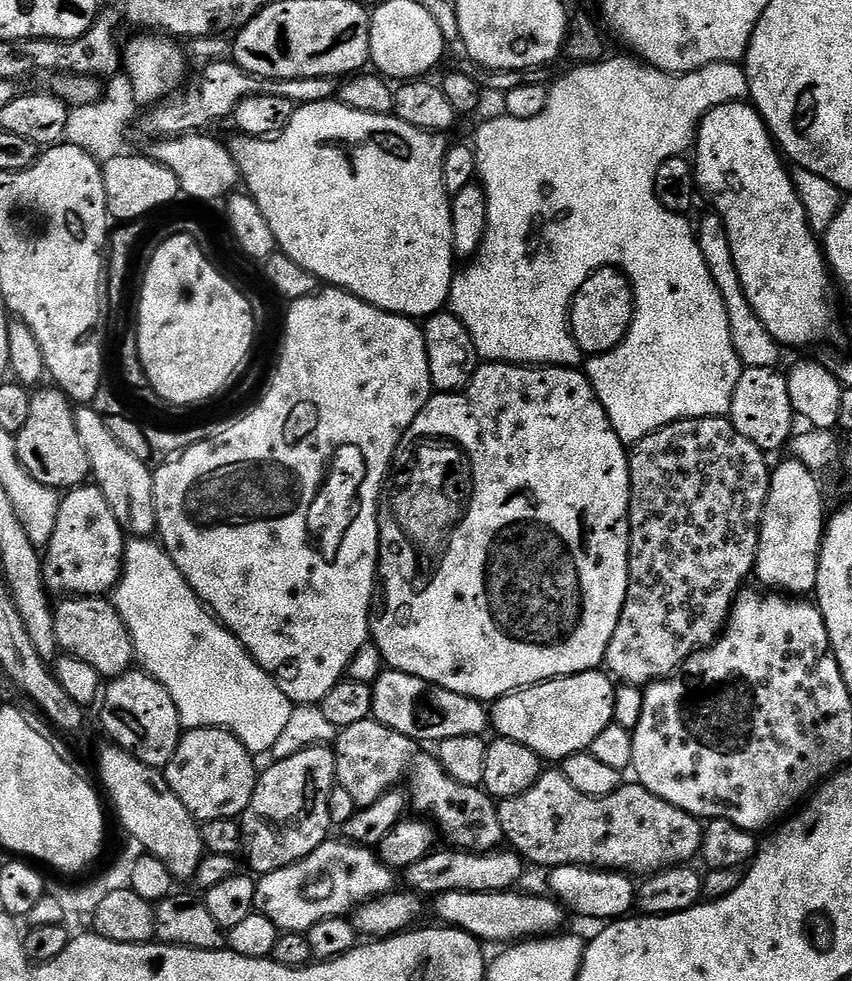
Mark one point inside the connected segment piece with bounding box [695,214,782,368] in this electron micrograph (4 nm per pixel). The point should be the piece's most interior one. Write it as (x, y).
(756, 348)

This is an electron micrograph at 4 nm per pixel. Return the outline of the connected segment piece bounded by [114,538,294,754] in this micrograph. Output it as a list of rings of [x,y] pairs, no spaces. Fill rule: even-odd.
[[[132,538],[125,543],[124,567],[114,589],[114,603],[132,635],[139,667],[153,676],[168,691],[170,698],[174,698],[180,723],[185,729],[225,728],[238,737],[248,752],[271,753],[282,730],[289,724],[294,707],[292,700],[278,690],[274,678],[254,662],[235,634],[205,608],[176,563],[155,539]]]

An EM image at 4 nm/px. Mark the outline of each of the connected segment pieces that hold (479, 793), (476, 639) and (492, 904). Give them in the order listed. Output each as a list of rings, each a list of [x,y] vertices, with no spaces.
[[[374,718],[363,720],[354,726],[346,726],[339,729],[334,741],[334,751],[336,754],[336,784],[348,791],[350,798],[354,798],[357,808],[365,808],[378,798],[382,798],[387,792],[393,791],[396,784],[403,776],[408,776],[407,795],[410,797],[411,807],[416,807],[417,813],[430,818],[431,823],[438,829],[439,835],[449,840],[453,849],[462,852],[474,852],[483,854],[485,852],[495,852],[505,843],[502,834],[502,822],[498,822],[498,804],[493,797],[489,796],[480,786],[466,786],[450,774],[440,765],[439,759],[428,752],[420,752],[421,745],[415,740],[406,738],[394,730],[390,730],[384,724],[379,724]]]
[[[484,362],[477,367],[472,381],[464,391],[433,395],[418,414],[418,418],[414,418],[414,422],[408,427],[410,436],[418,432],[420,440],[420,422],[432,422],[432,412],[436,412],[436,416],[438,412],[444,412],[446,416],[452,416],[450,422],[454,422],[454,426],[464,426],[456,430],[456,436],[470,448],[470,455],[466,457],[474,458],[474,467],[470,470],[478,470],[478,486],[480,478],[484,476],[486,488],[478,488],[472,512],[468,512],[464,528],[460,528],[460,532],[456,532],[452,540],[448,560],[436,560],[436,524],[412,524],[412,508],[404,508],[404,504],[390,502],[380,504],[378,611],[370,621],[370,640],[378,646],[385,665],[391,671],[422,678],[446,690],[454,690],[454,694],[466,694],[481,702],[495,702],[501,696],[516,692],[519,688],[529,688],[531,684],[540,684],[543,680],[555,680],[557,676],[573,676],[579,672],[599,669],[605,663],[604,655],[610,646],[610,638],[614,638],[614,630],[618,626],[622,606],[626,602],[630,550],[628,511],[632,483],[628,465],[629,449],[620,441],[618,434],[614,434],[610,418],[606,418],[606,410],[602,410],[602,402],[598,402],[587,375],[576,368]]]
[[[509,890],[507,892],[443,892],[435,897],[430,904],[430,912],[437,916],[441,925],[449,928],[460,928],[470,933],[481,942],[493,940],[499,946],[507,945],[509,942],[523,942],[529,938],[543,938],[559,933],[564,924],[566,912],[555,899],[544,896],[523,896],[520,890]]]

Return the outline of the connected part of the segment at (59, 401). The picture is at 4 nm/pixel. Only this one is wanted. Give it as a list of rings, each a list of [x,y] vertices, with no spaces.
[[[55,386],[41,387],[31,393],[30,414],[26,426],[15,433],[16,453],[24,471],[48,488],[71,490],[79,488],[89,479],[86,450],[78,442],[74,423],[74,408],[67,396]]]

